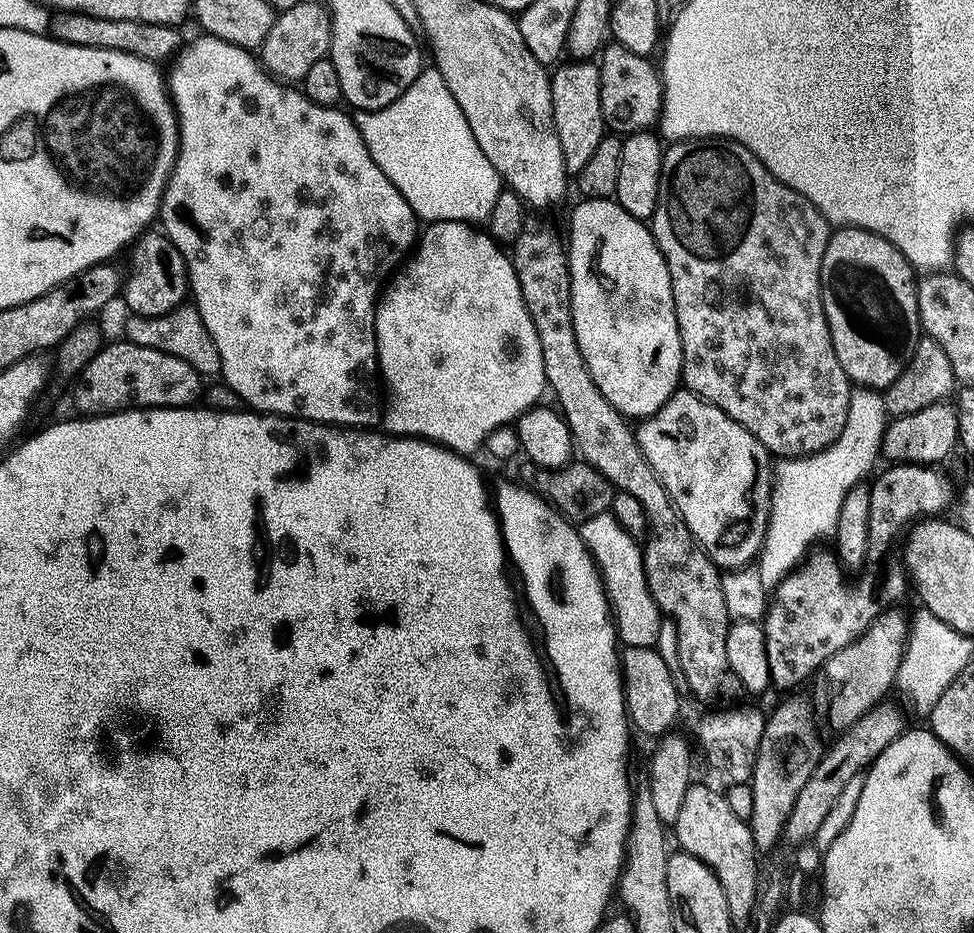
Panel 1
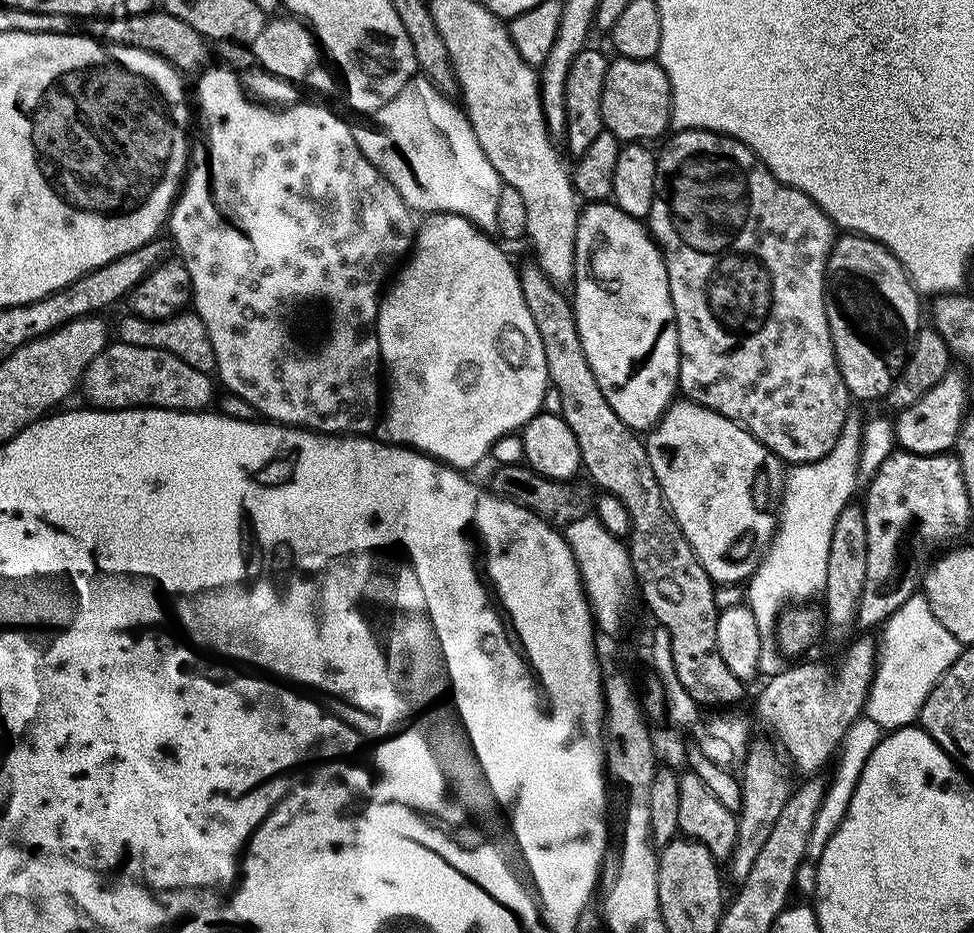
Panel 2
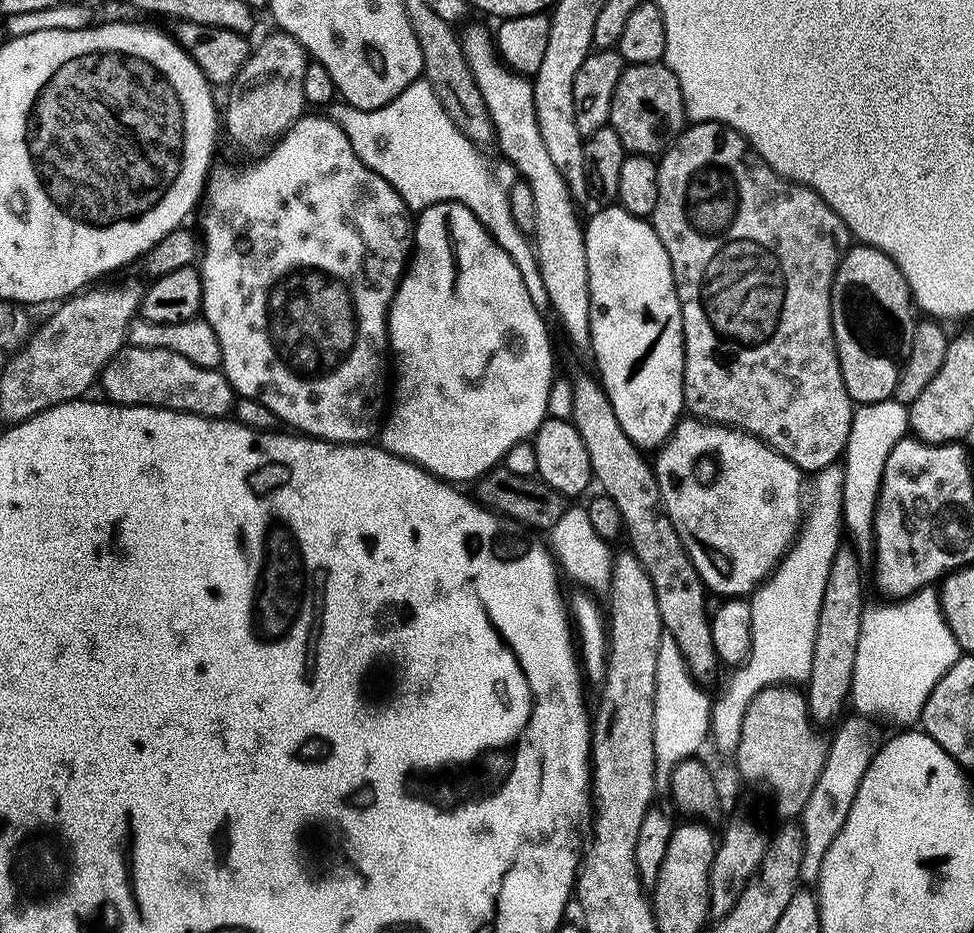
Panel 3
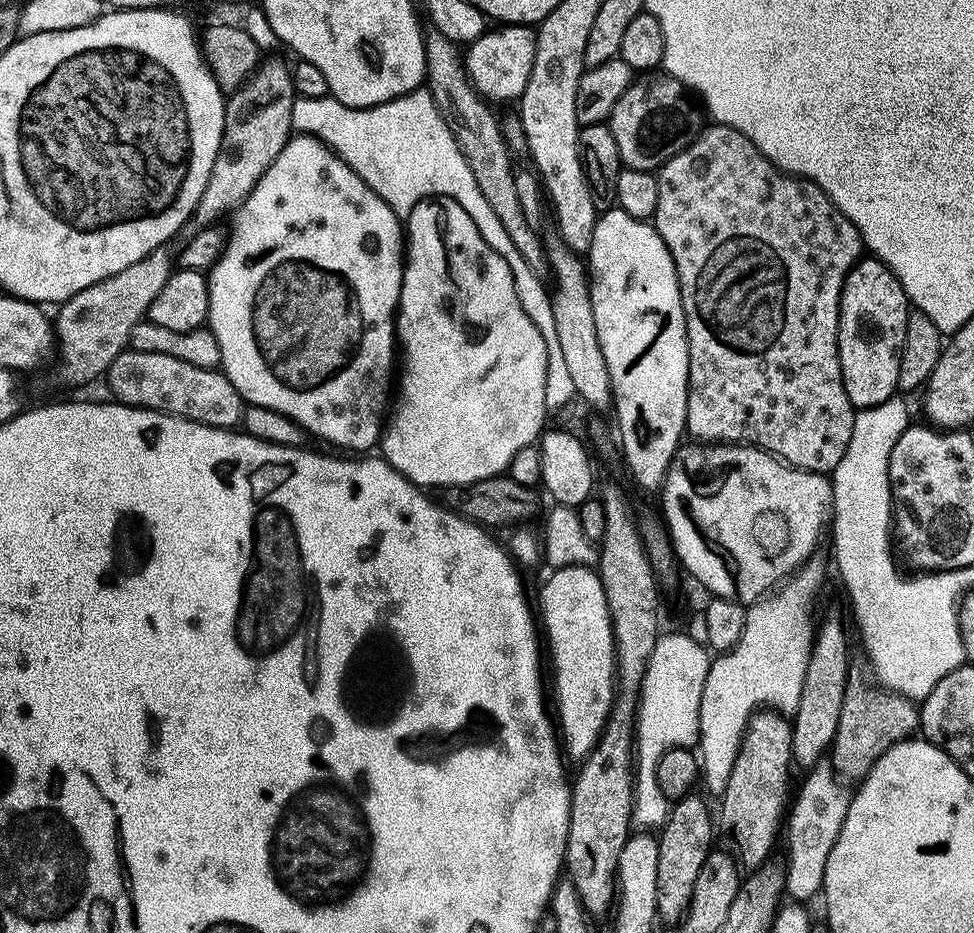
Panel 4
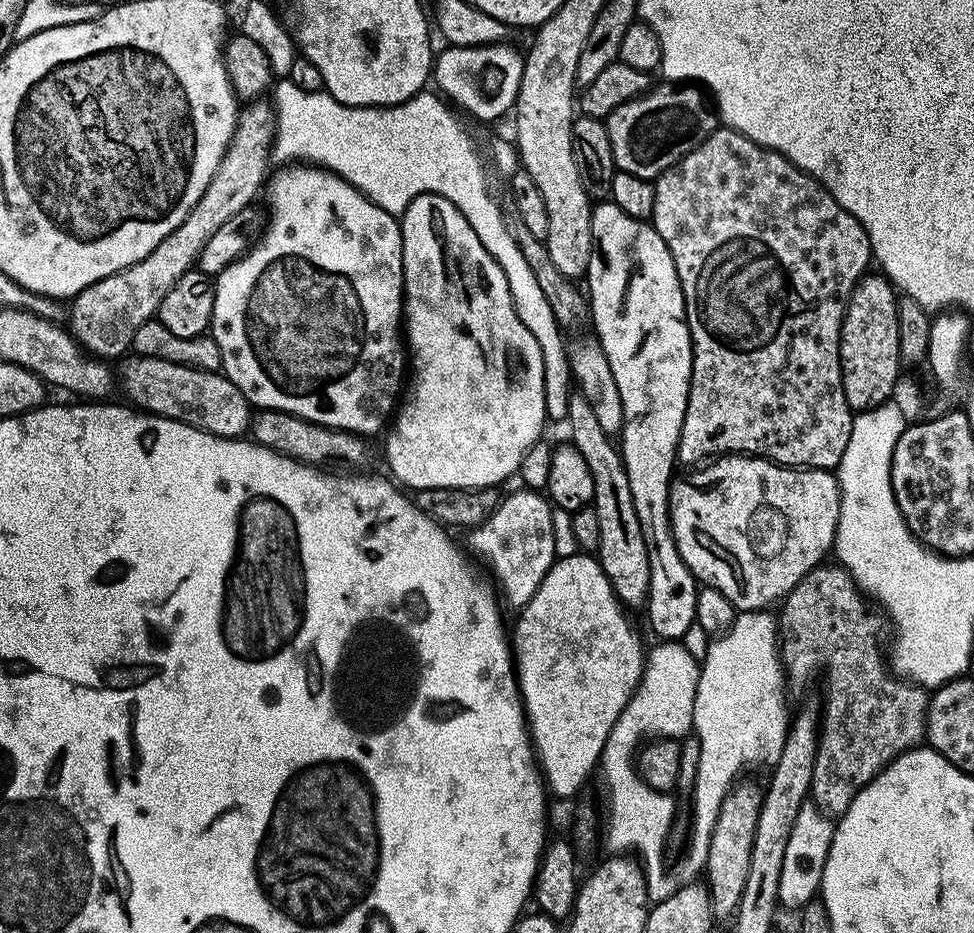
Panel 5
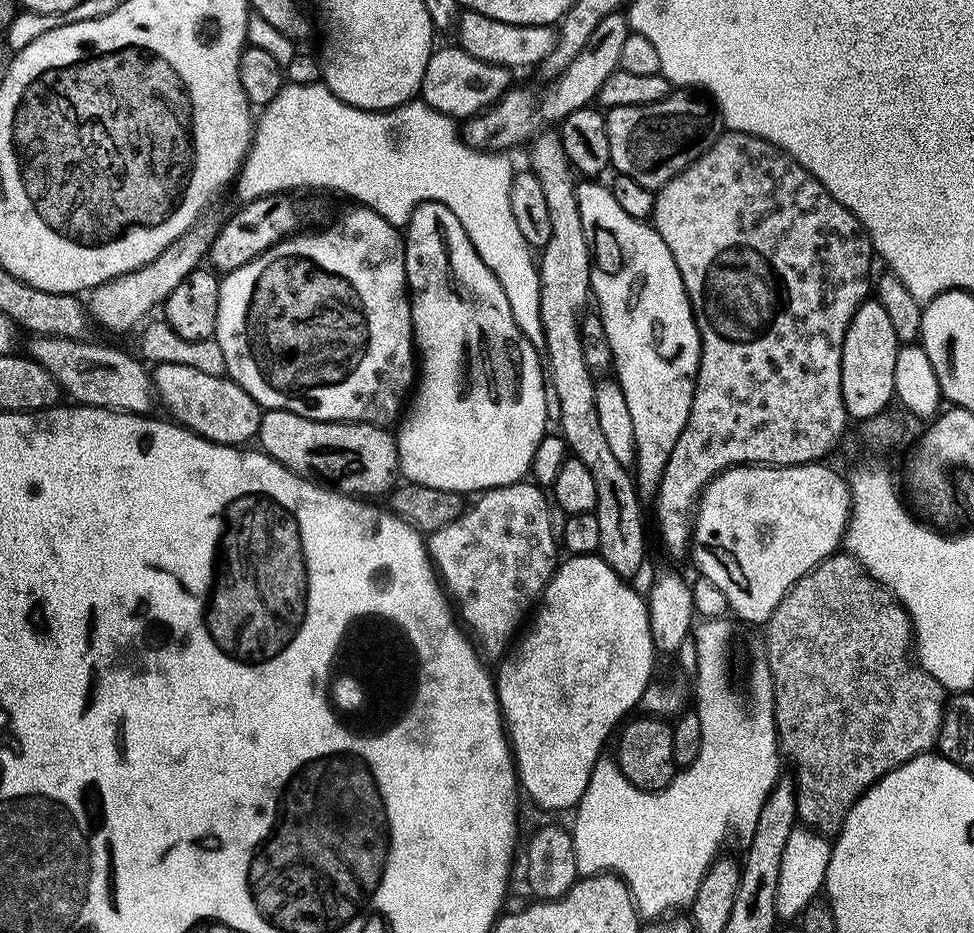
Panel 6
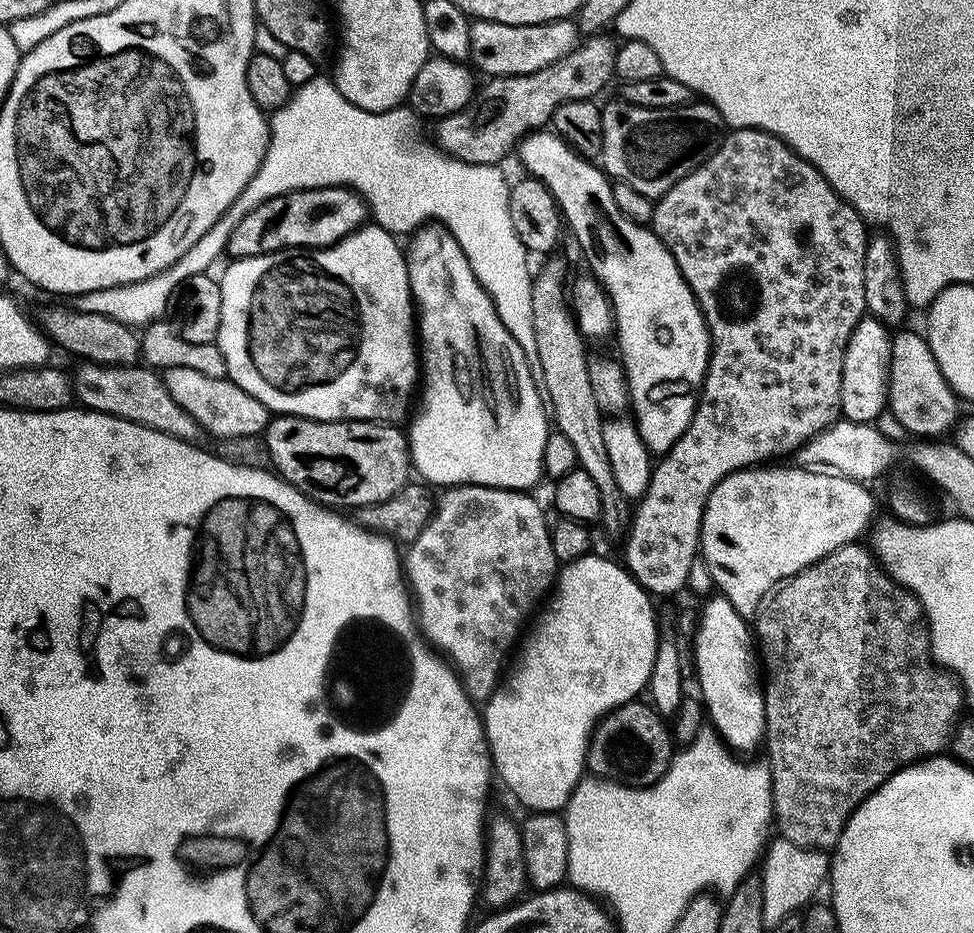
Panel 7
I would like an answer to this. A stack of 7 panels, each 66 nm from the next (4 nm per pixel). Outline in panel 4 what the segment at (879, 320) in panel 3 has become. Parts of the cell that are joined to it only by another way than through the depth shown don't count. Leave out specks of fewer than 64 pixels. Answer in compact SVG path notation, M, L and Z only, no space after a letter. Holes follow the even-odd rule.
M861 258L846 274L840 295L838 346L844 389L853 409L878 406L897 395L898 366L906 342L909 311L906 290L881 260Z

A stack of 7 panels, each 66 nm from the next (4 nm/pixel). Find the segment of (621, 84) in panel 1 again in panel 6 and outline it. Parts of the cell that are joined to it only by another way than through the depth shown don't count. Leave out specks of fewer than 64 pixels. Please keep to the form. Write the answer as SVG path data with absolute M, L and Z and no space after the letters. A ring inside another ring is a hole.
M673 91L660 101L649 104L607 109L610 158L612 168L619 175L629 176L642 186L659 190L714 146L726 128L719 111L707 99L699 100L684 92L687 91Z

